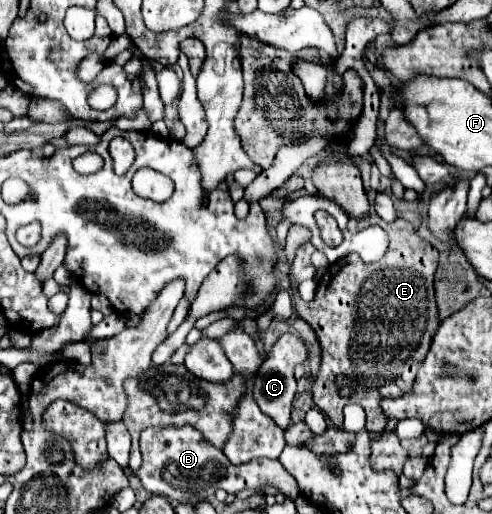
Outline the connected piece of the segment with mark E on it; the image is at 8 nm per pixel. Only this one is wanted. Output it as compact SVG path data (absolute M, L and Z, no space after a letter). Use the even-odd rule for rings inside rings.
M369 216L369 226L371 224L379 224L383 230L387 230L387 234L389 234L389 240L391 240L391 244L389 244L389 250L387 250L387 254L385 254L385 258L383 260L379 260L379 262L373 262L373 268L369 268L369 264L365 264L365 262L361 262L361 258L357 256L357 254L349 254L349 256L345 256L345 258L341 258L341 260L337 260L337 262L333 262L329 268L327 268L327 272L321 276L321 280L319 280L319 286L317 286L317 292L315 292L315 298L311 300L311 302L305 302L305 300L301 300L301 296L299 296L299 292L297 292L297 286L293 284L293 302L295 302L295 310L299 312L299 316L303 318L303 320L307 320L309 324L311 324L311 328L317 332L317 338L319 338L319 342L321 342L321 348L323 348L323 360L321 360L321 368L319 368L319 376L315 378L315 382L313 382L313 400L315 400L315 404L327 414L327 418L335 424L335 426L341 426L343 424L343 408L347 406L347 404L359 404L359 406L363 406L365 408L365 412L367 412L367 430L369 432L377 432L377 434L381 434L383 430L385 430L385 424L387 424L387 418L385 418L385 414L383 414L383 410L381 410L381 400L383 398L401 398L401 396L405 396L407 392L411 392L411 388L413 388L413 380L415 380L415 374L417 374L417 370L421 368L421 362L425 360L425 356L427 356L427 352L429 352L429 346L431 346L431 338L433 338L433 334L437 332L437 326L439 326L439 312L437 312L437 300L435 300L435 270L437 270L437 260L439 260L439 252L427 242L427 240L423 240L417 232L415 232L415 228L409 224L409 222L405 222L405 220L401 220L401 218L397 218L395 222L391 222L391 224L387 224L385 220L381 220L379 216ZM359 292L361 294L369 294L369 298L357 298L359 296Z

